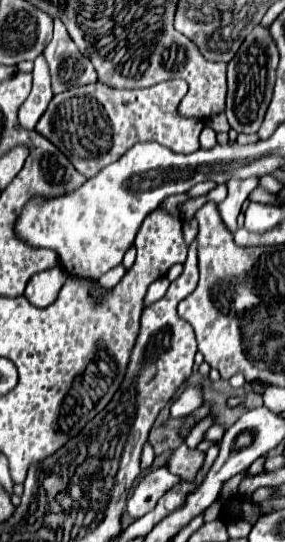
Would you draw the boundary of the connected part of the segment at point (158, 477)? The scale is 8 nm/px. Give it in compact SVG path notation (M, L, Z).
M167 465L155 467L151 469L145 477L141 477L141 481L133 487L129 499L127 499L127 513L133 519L139 519L143 515L147 515L149 511L155 509L157 501L175 485L181 483L179 475L169 473Z

